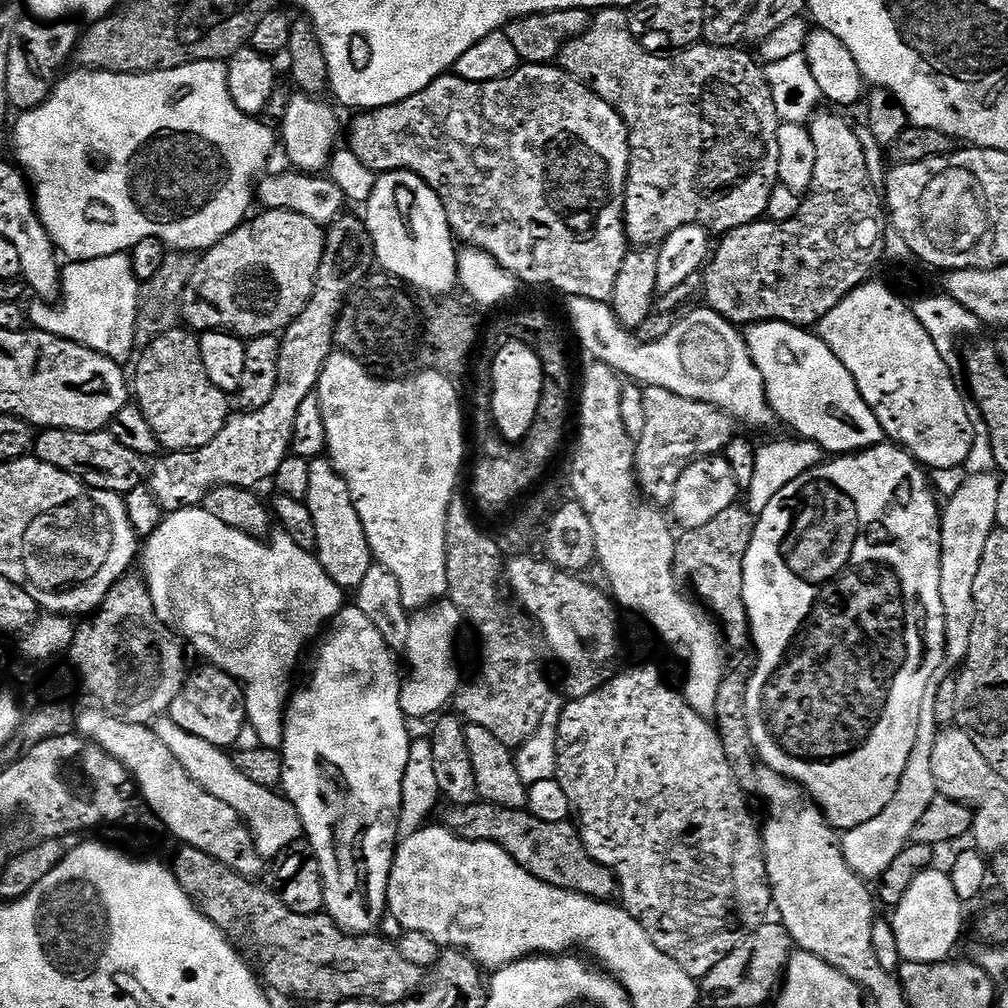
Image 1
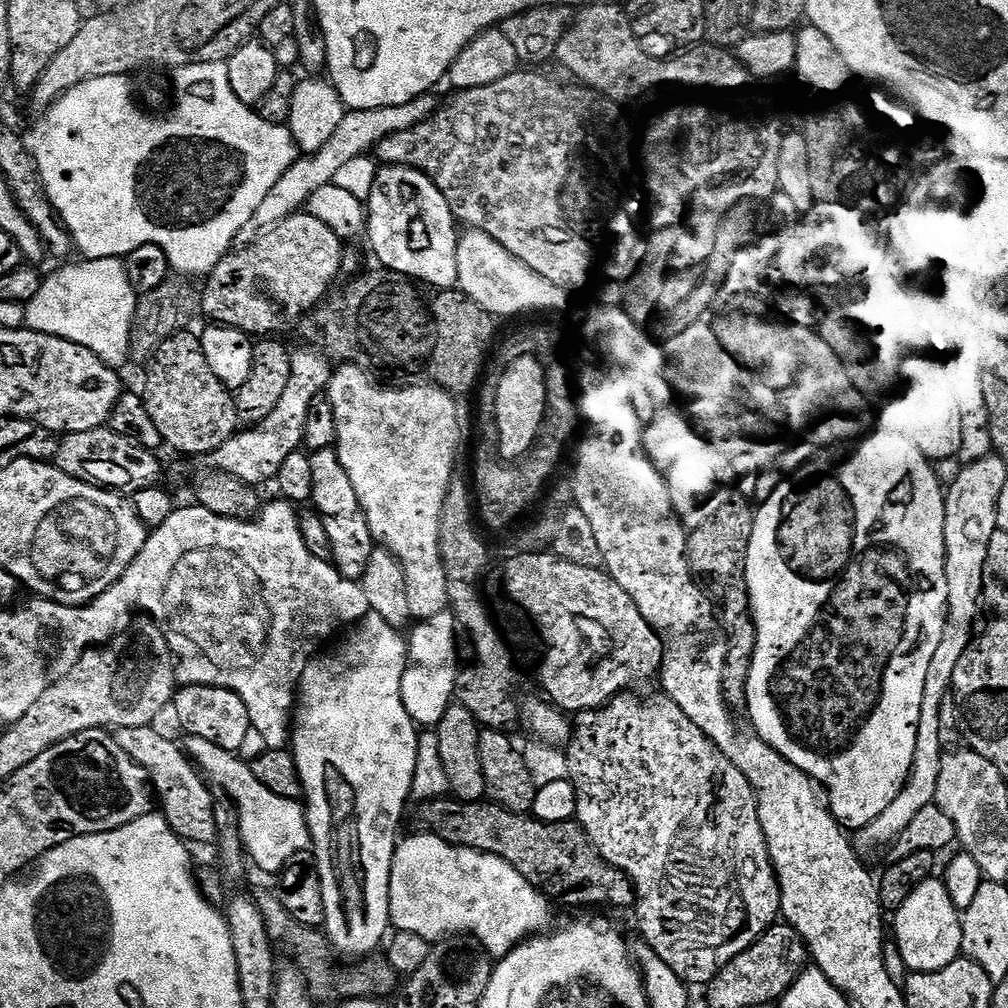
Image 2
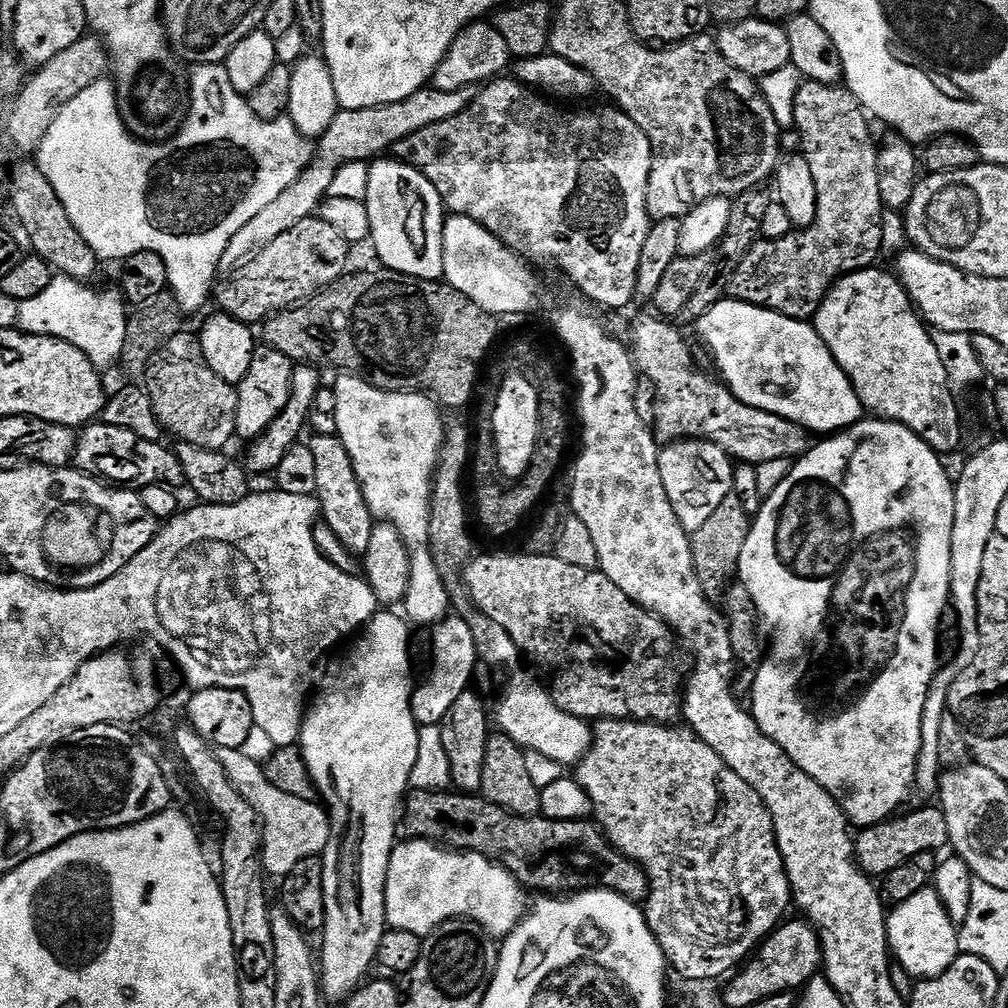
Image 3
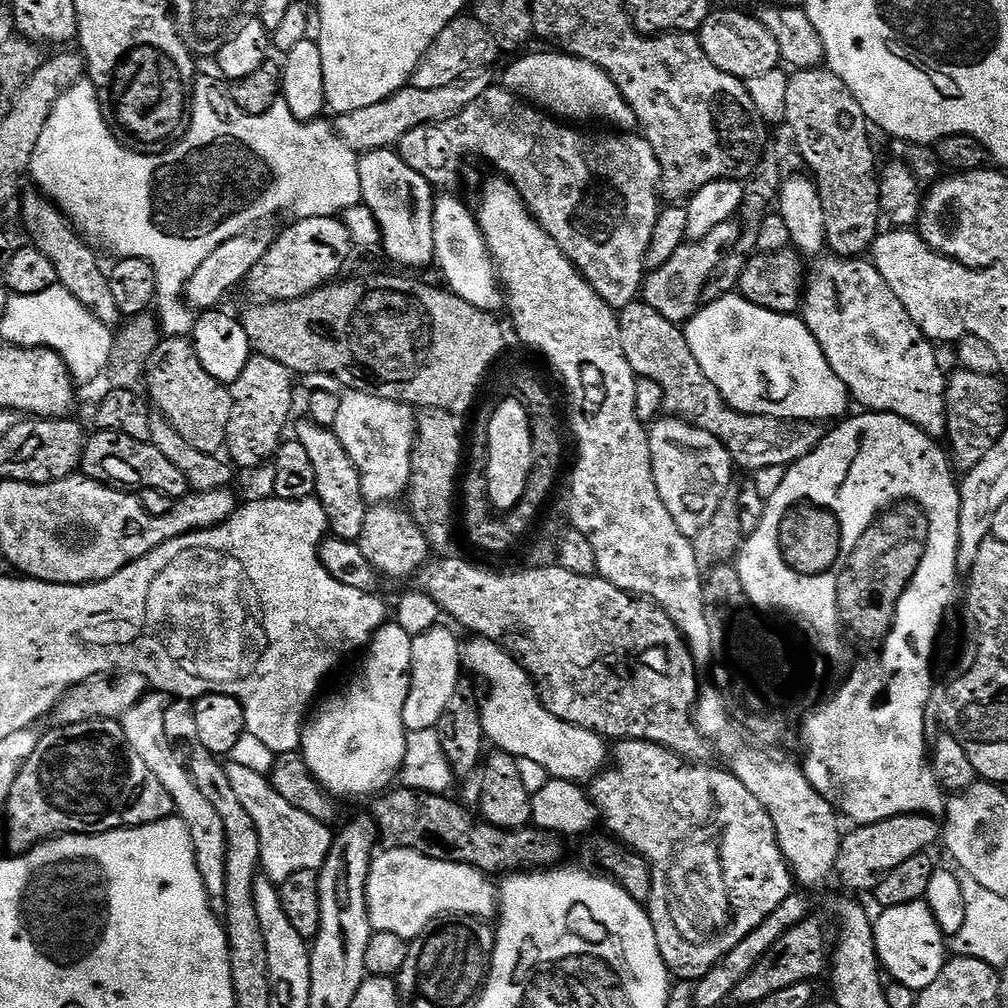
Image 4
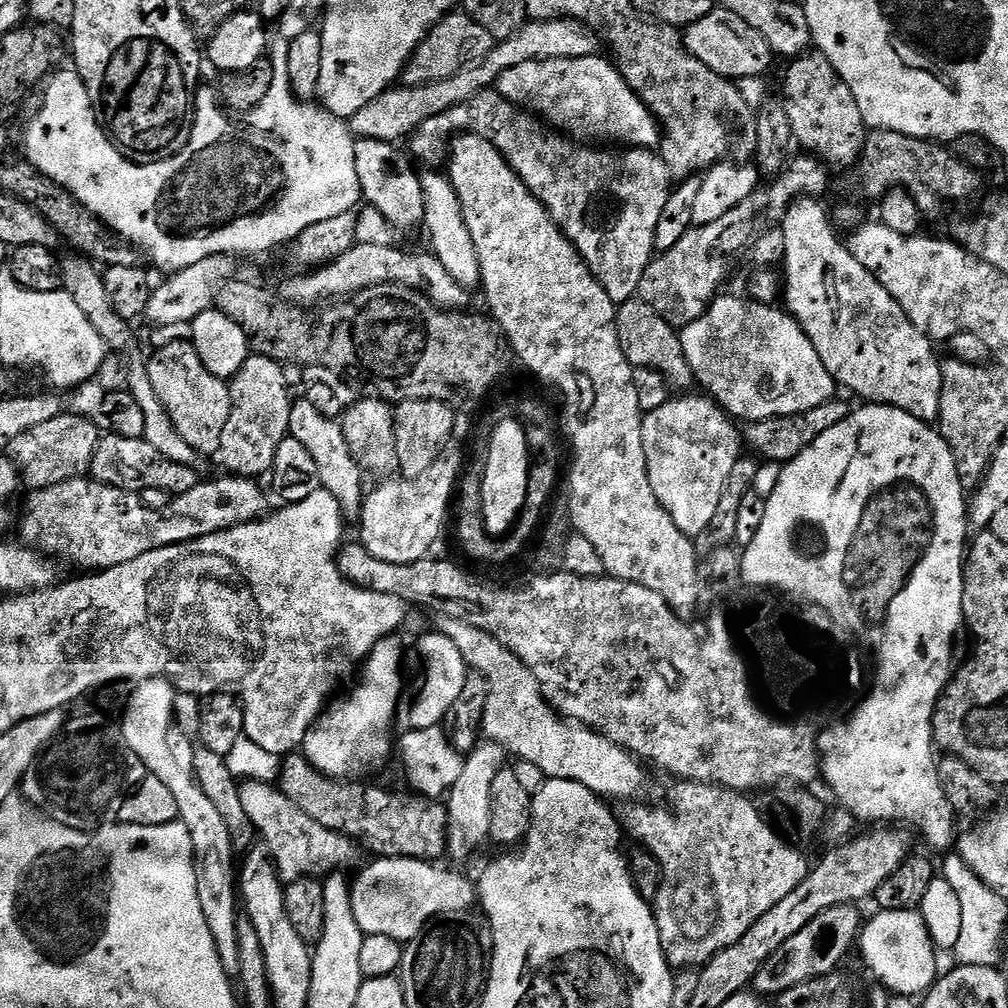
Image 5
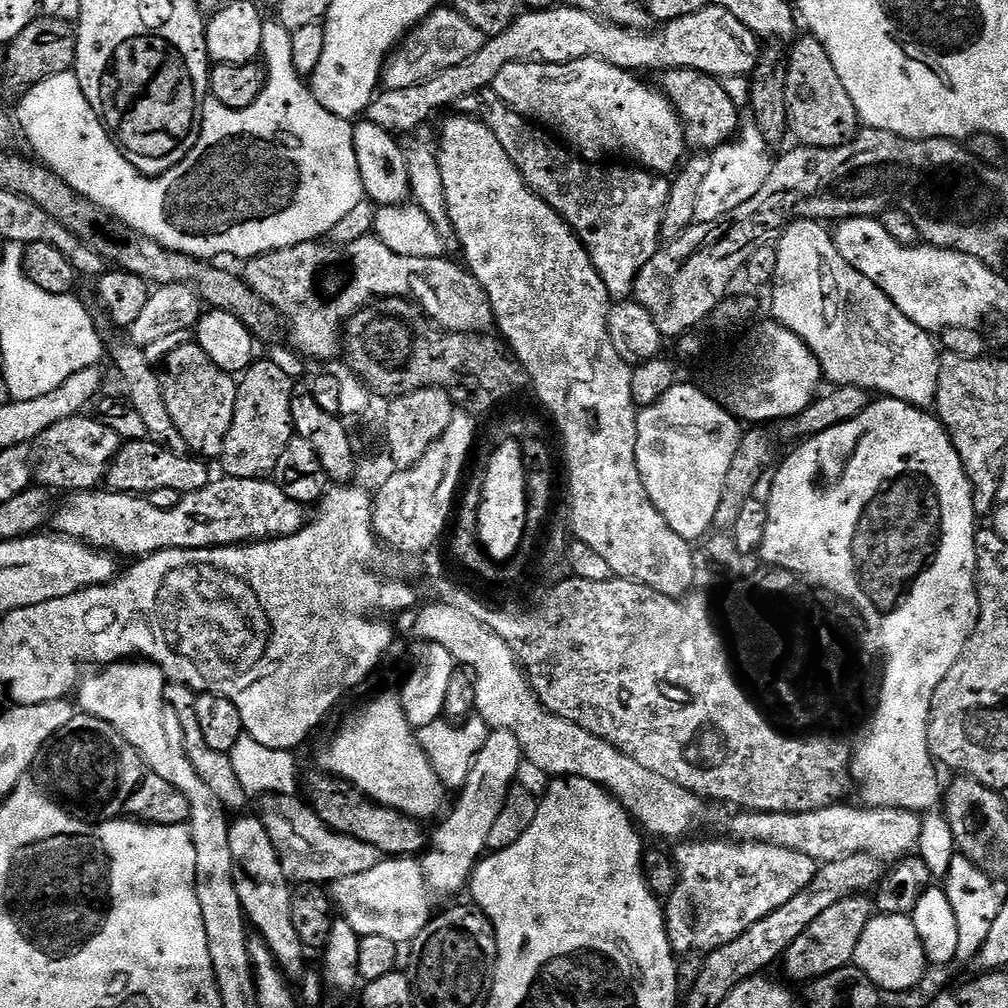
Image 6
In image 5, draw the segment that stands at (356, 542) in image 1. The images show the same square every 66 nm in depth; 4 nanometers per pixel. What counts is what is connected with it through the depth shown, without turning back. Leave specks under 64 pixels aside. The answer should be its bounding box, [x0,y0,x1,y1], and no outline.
[288,398,366,517]

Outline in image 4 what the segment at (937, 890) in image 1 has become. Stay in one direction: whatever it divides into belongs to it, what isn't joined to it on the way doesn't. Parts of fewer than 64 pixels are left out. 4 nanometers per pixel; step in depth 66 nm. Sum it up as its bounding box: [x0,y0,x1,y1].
[875,900,946,994]

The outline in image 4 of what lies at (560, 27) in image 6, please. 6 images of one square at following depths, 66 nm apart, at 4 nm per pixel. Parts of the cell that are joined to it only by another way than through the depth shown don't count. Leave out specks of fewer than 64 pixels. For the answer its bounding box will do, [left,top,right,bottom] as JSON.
[334,10,781,154]

